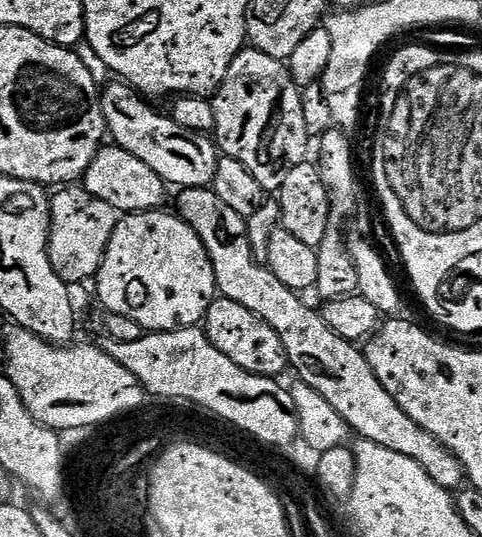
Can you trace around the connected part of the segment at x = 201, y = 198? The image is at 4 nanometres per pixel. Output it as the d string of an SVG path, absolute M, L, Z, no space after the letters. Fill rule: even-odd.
M183 187L177 195L176 213L197 233L200 241L204 241L204 249L208 249L217 294L228 301L236 301L236 305L244 305L244 309L256 313L256 317L260 317L268 325L272 325L272 329L276 329L286 350L287 364L292 371L294 367L297 378L316 389L316 393L320 393L320 397L324 397L324 401L328 401L328 405L332 405L332 409L340 413L340 417L353 434L355 431L362 439L372 441L376 445L384 445L396 453L404 453L404 457L412 457L412 461L416 461L416 465L420 465L428 473L428 477L436 481L436 485L447 489L461 488L466 479L466 470L460 465L460 461L443 443L436 441L432 433L420 429L420 425L416 425L416 421L412 421L408 413L404 413L404 409L396 405L396 401L392 401L388 389L384 389L376 373L372 373L372 365L368 365L365 354L355 344L335 333L324 321L321 310L313 311L302 300L305 298L299 292L288 289L288 285L284 285L280 277L271 273L269 267L260 265L254 259L252 245L249 243L247 216L236 213L227 203L220 201L220 197L216 197L216 193L210 187Z

